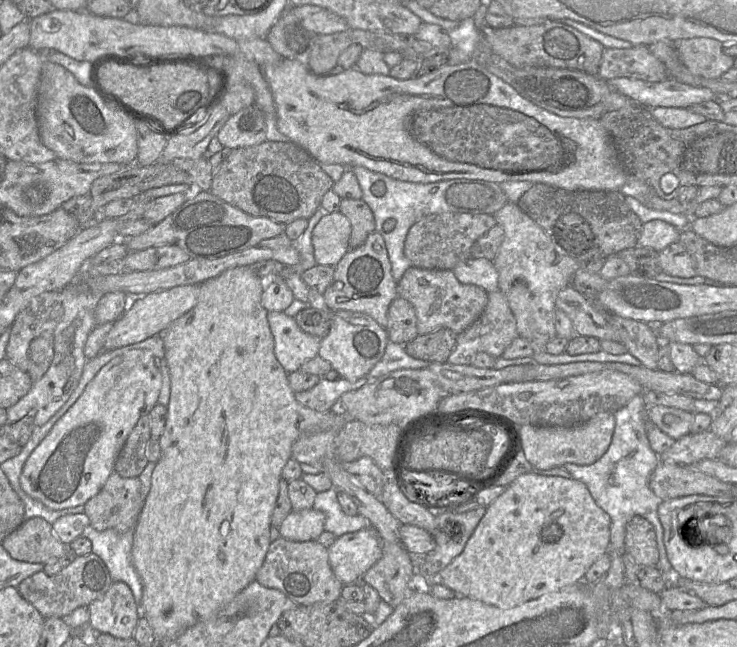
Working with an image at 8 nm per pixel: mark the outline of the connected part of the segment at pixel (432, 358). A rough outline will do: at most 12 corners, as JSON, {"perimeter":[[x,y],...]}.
{"perimeter":[[447,328],[418,334],[406,353],[429,363],[447,362],[457,334]]}

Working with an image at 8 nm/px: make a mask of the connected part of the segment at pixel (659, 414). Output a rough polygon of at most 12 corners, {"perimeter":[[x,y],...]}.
{"perimeter":[[663,405],[646,418],[677,440],[691,433],[694,413]]}

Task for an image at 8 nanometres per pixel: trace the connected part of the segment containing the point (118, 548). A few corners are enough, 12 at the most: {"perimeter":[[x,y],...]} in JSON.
{"perimeter":[[134,530],[82,535],[112,580],[126,583],[140,607],[143,584],[132,562]]}

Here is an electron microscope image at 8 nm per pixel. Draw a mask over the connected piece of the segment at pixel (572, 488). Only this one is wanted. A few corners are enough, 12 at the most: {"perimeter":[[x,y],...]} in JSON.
{"perimeter":[[522,474],[429,578],[500,608],[583,581],[610,516]]}

